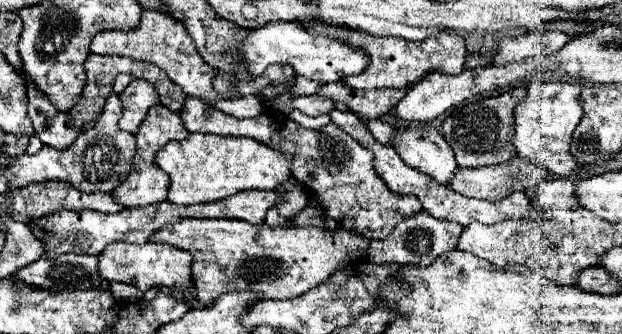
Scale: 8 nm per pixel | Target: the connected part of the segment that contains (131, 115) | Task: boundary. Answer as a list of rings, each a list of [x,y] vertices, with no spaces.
[[[133,79],[129,87],[121,93],[123,101],[123,117],[119,121],[119,127],[129,133],[137,133],[143,117],[153,105],[159,105],[159,95],[151,83],[145,79]]]

